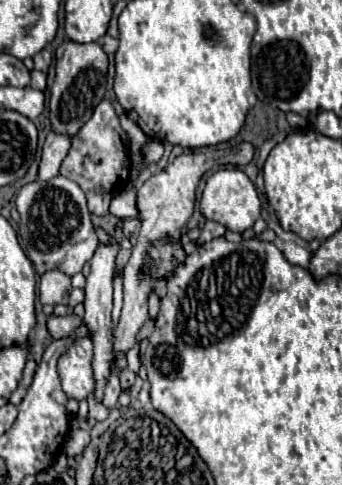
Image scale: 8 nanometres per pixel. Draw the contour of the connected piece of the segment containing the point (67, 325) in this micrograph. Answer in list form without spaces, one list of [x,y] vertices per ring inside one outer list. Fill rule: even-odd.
[[[50,315],[48,319],[48,331],[54,339],[60,339],[60,337],[66,337],[66,335],[72,335],[74,329],[82,323],[82,319],[78,315],[68,315],[68,317],[54,317]]]

